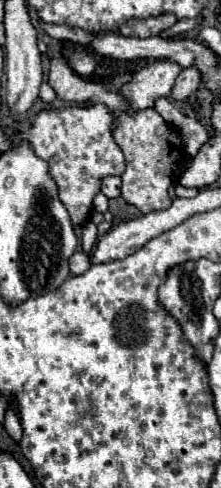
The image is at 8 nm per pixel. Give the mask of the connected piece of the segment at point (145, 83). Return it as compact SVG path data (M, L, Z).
M156 60L154 64L138 70L130 84L122 86L124 98L132 104L132 110L144 110L154 106L154 100L172 92L176 76L182 72L174 60Z

